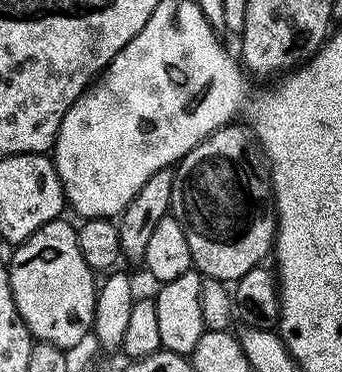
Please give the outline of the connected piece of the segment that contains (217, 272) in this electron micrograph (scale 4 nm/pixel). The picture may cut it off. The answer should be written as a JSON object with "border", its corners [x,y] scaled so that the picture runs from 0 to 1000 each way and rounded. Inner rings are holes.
{"border":[[[684,339],[640,344],[520,433],[509,452],[497,546],[497,570],[515,597],[526,597],[538,640],[550,640],[558,712],[594,745],[617,742],[652,758],[693,758],[728,728],[757,718],[772,702],[766,696],[792,685],[801,626],[813,621],[789,457],[772,411],[740,355],[719,349],[705,366],[690,347]]]}

